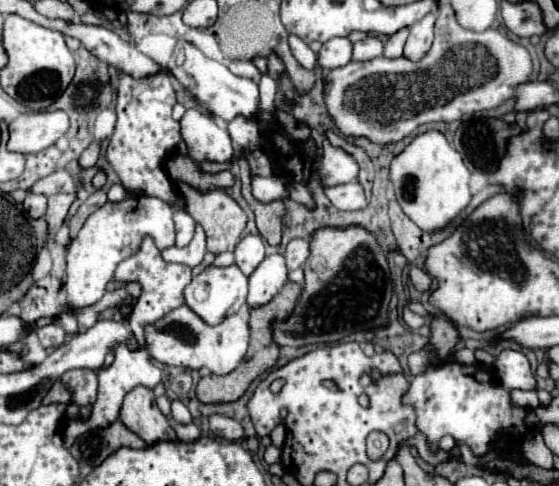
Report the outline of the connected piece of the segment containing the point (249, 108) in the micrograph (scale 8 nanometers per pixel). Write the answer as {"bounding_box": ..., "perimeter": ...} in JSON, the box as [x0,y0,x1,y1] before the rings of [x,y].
{"bounding_box":[166,41,260,121],"perimeter":[[[188,41],[176,43],[176,49],[174,49],[166,69],[202,107],[206,107],[212,115],[216,115],[224,121],[232,121],[238,115],[242,115],[246,119],[254,119],[260,113],[258,85],[252,79],[244,79],[244,77],[230,73],[230,69],[226,65],[206,57],[198,47],[194,47]]]}

